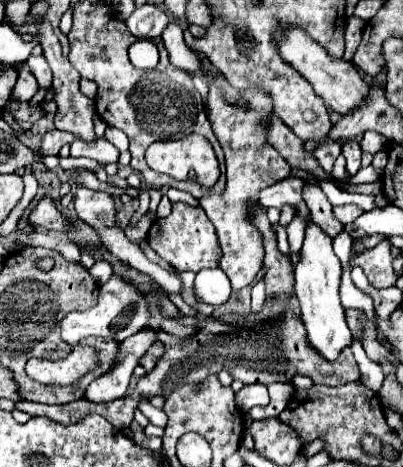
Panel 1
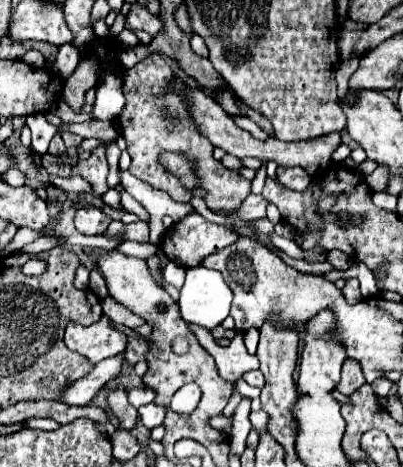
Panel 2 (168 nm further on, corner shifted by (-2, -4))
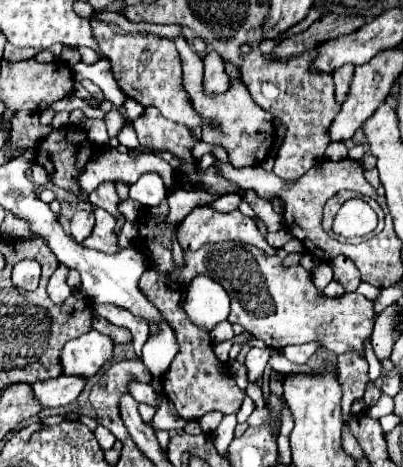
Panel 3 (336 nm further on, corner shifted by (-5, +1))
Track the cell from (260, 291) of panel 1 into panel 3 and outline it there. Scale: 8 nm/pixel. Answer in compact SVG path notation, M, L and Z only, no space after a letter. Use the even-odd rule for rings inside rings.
M252 348L246 356L246 366L248 366L248 380L258 382L258 378L264 374L264 368L270 360L270 350L268 348Z

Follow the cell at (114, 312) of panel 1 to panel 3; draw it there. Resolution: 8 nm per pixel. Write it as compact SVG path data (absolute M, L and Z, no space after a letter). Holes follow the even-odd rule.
M90 330L70 342L60 352L62 374L92 378L112 356L112 338Z

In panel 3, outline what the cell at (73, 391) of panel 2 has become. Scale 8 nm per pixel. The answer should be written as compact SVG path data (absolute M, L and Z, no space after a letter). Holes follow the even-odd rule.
M58 376L52 380L34 382L32 392L34 392L34 398L38 398L38 404L42 404L42 408L68 406L78 398L84 384L86 384L84 378Z

